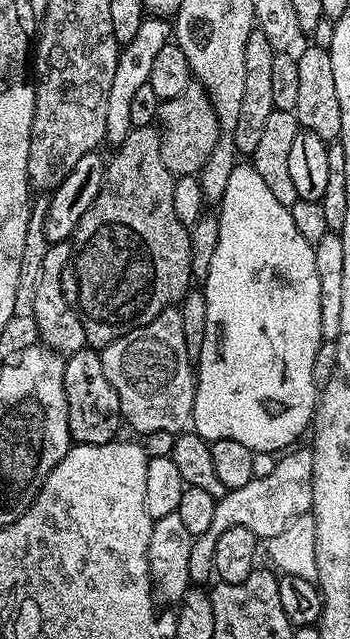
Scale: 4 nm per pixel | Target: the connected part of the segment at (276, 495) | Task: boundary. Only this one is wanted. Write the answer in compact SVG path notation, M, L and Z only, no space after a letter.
M298 447L294 454L284 455L278 460L275 471L263 479L253 478L247 487L231 489L217 498L215 516L205 534L194 540L191 547L190 582L205 583L214 576L213 560L215 543L223 531L231 527L247 527L259 539L268 539L279 534L299 516L308 514L313 508L313 451L309 447Z

